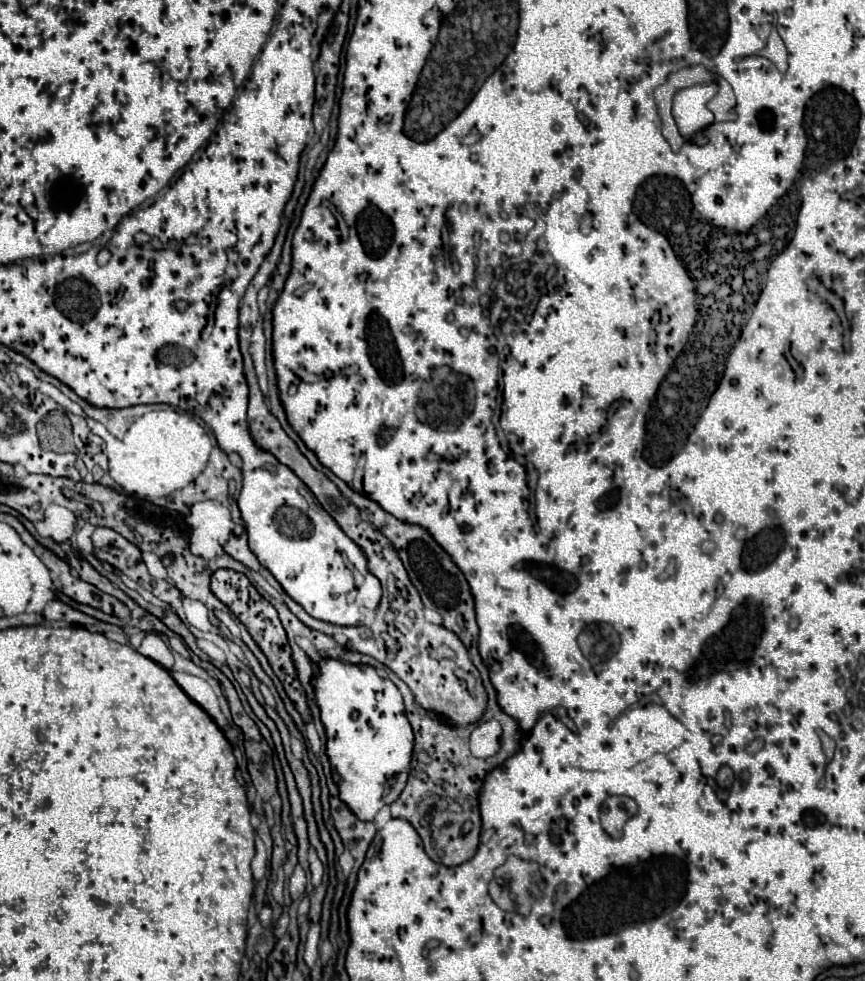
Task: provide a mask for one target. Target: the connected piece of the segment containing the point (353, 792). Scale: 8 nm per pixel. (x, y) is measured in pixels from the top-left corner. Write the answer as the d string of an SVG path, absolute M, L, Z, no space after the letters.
M322 659L316 673L316 703L326 729L326 753L332 763L334 783L340 789L340 799L352 809L354 815L358 815L358 819L374 821L376 813L384 805L398 799L410 773L414 735L404 713L402 695L390 679L378 677L376 669L370 665L350 665L336 659Z

